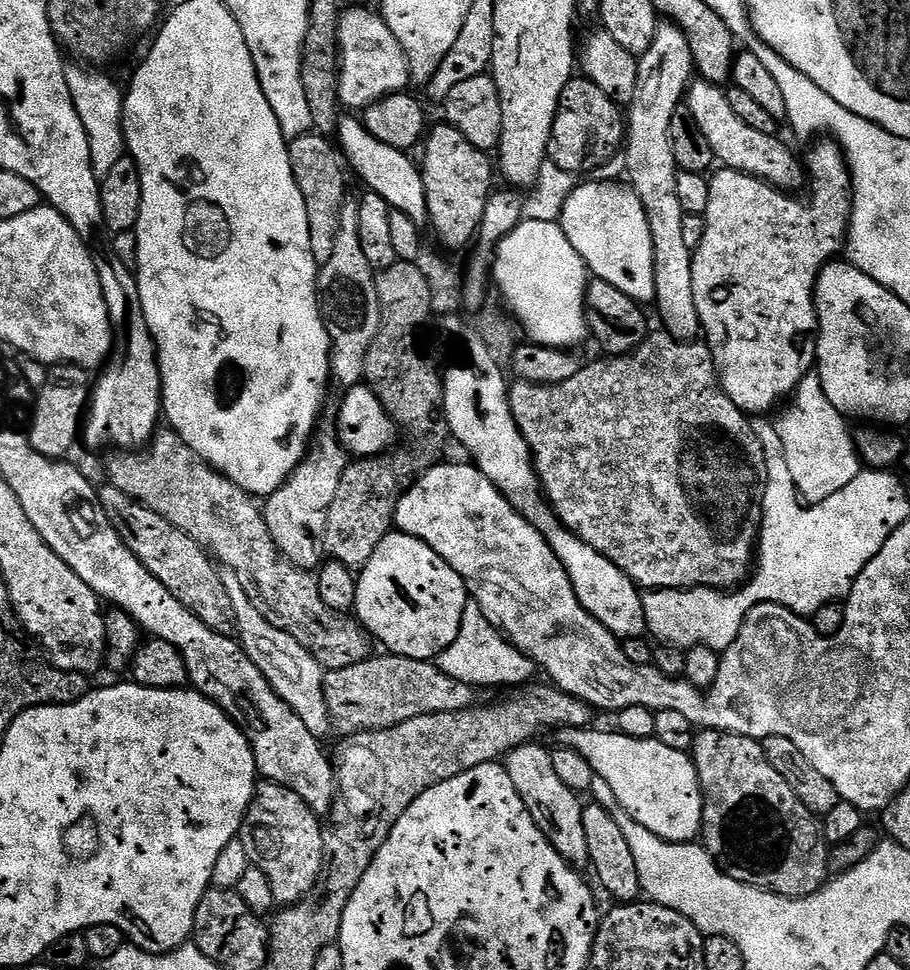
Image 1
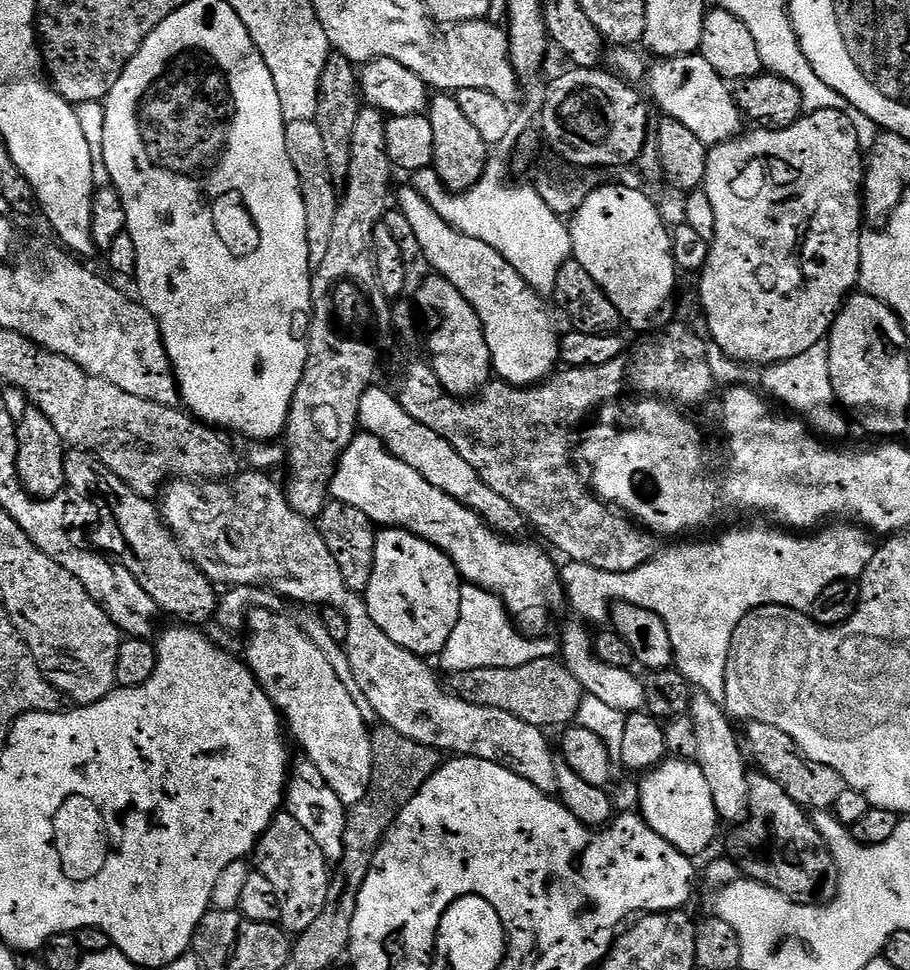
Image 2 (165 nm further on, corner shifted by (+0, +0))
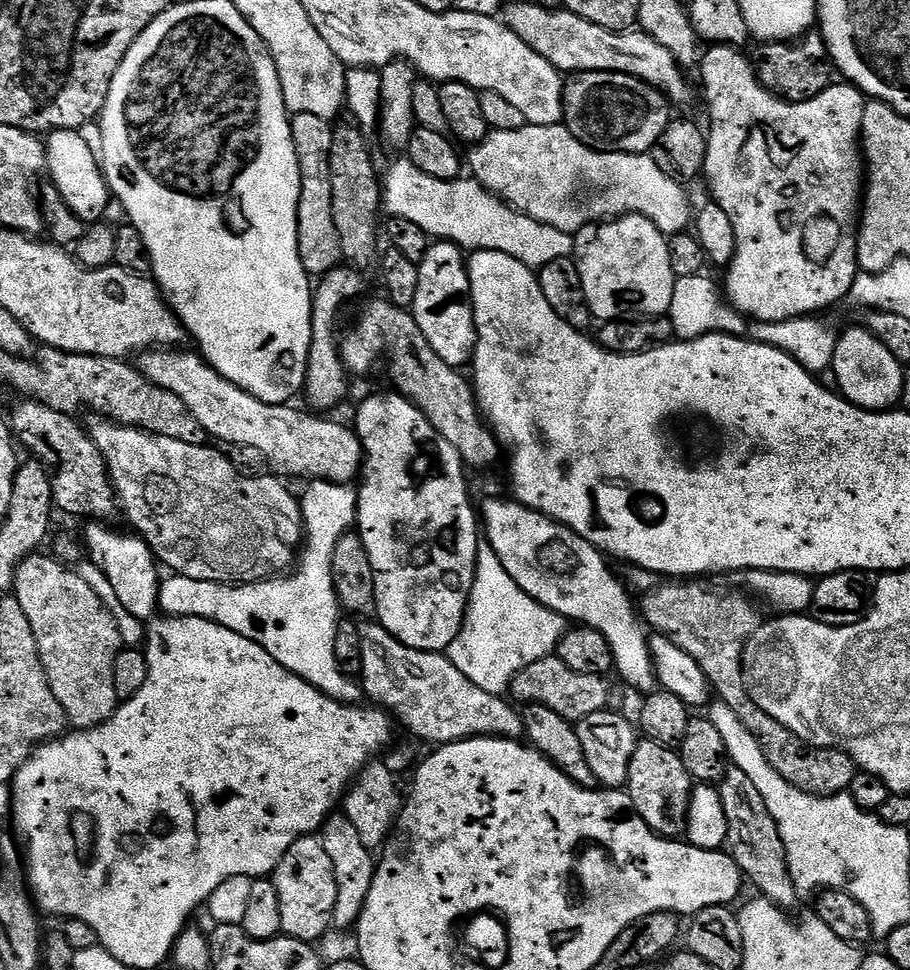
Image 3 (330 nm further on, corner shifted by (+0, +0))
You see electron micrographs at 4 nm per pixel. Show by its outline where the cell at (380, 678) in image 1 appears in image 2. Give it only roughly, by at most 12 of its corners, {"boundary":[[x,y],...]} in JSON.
{"boundary":[[559,659],[459,673],[474,706],[545,730],[575,721],[586,695]]}

